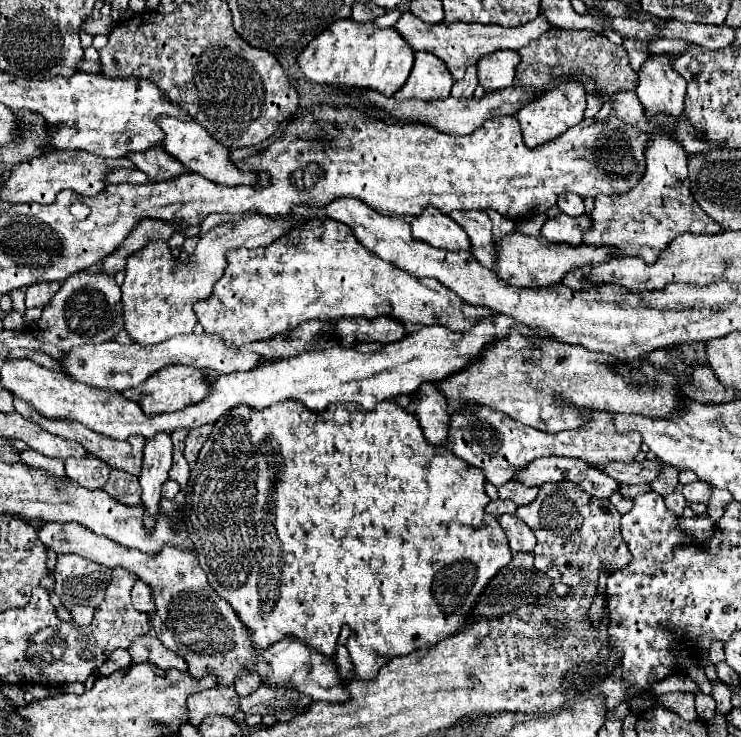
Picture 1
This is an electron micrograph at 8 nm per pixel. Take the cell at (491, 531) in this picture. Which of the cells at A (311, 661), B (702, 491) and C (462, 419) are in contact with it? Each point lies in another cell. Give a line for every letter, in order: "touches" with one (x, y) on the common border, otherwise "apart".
A: touches (244, 624)
B: apart
C: touches (466, 462)

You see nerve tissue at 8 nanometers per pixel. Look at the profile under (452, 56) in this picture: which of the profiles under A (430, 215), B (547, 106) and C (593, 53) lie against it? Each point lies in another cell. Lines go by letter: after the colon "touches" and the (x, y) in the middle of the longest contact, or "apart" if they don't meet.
A: apart
B: apart
C: touches (534, 40)

